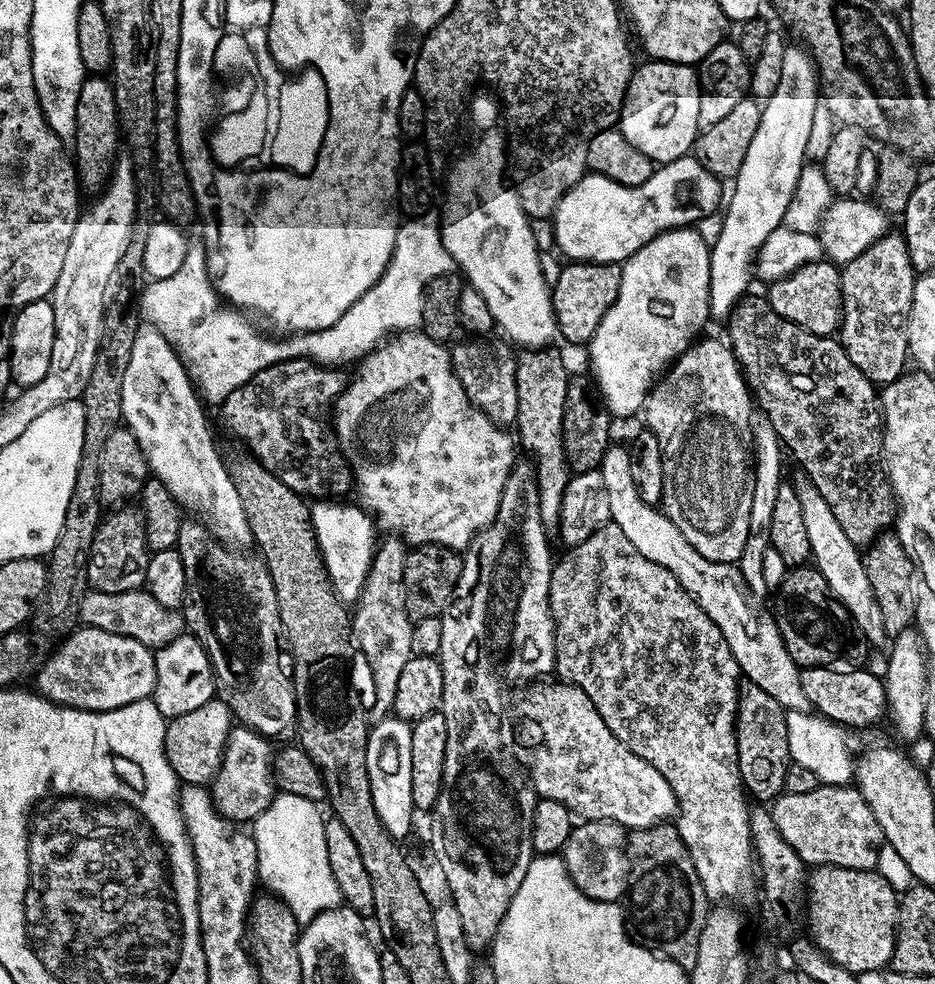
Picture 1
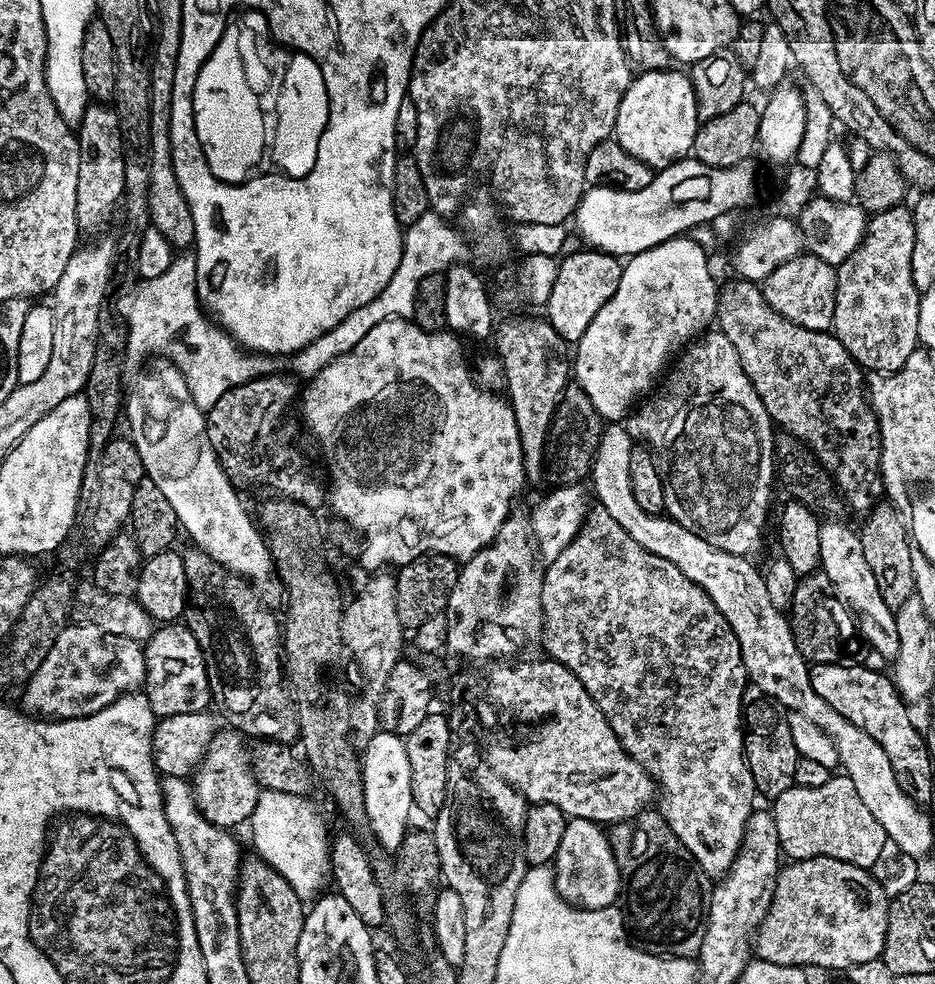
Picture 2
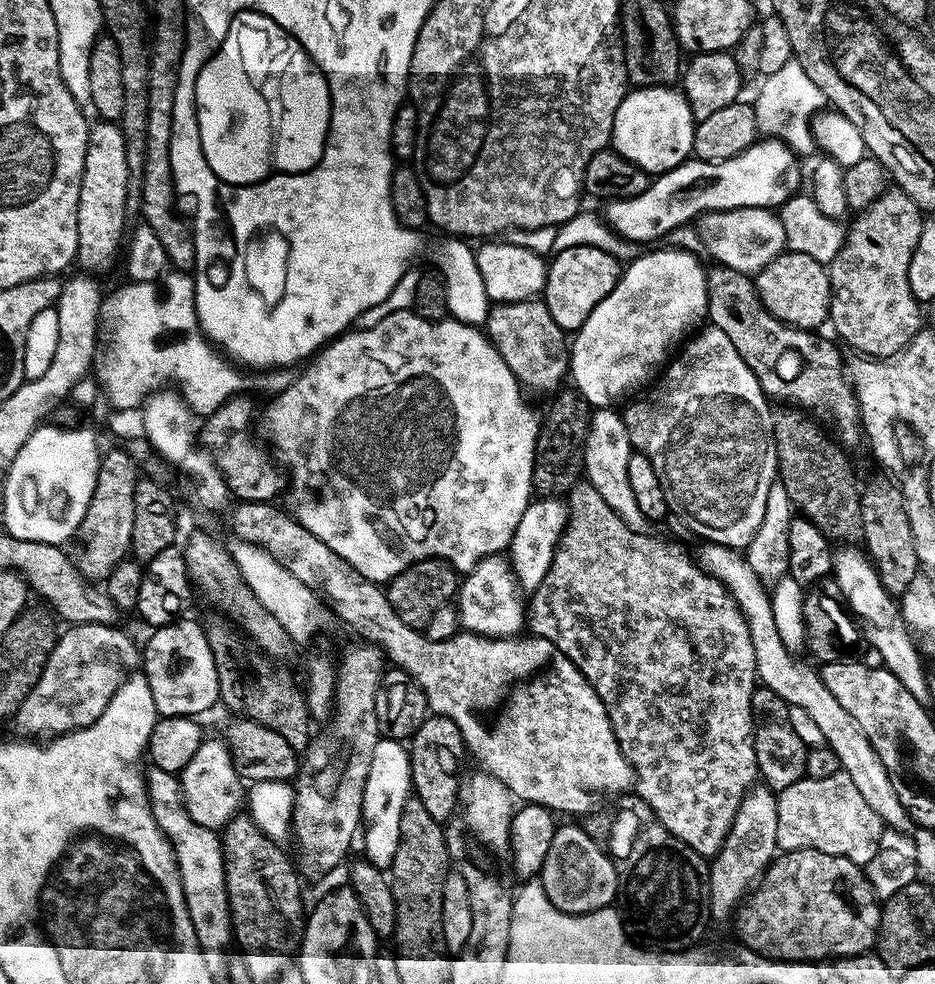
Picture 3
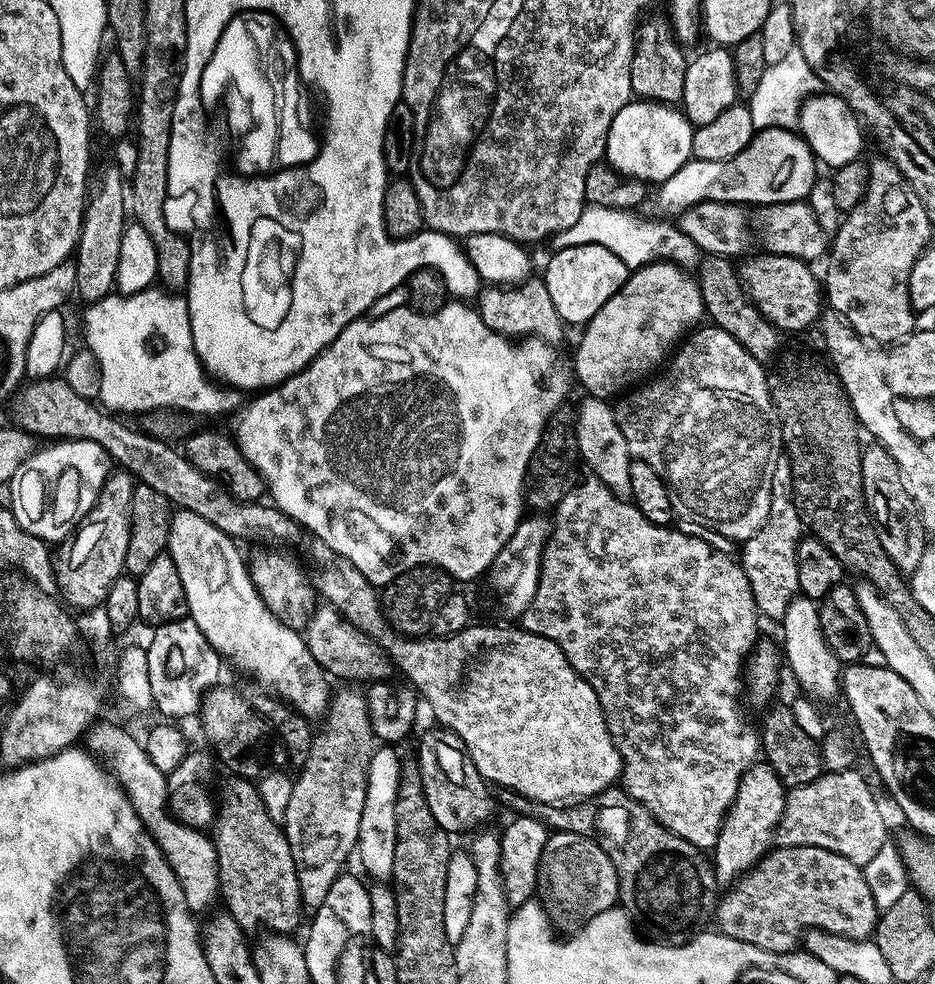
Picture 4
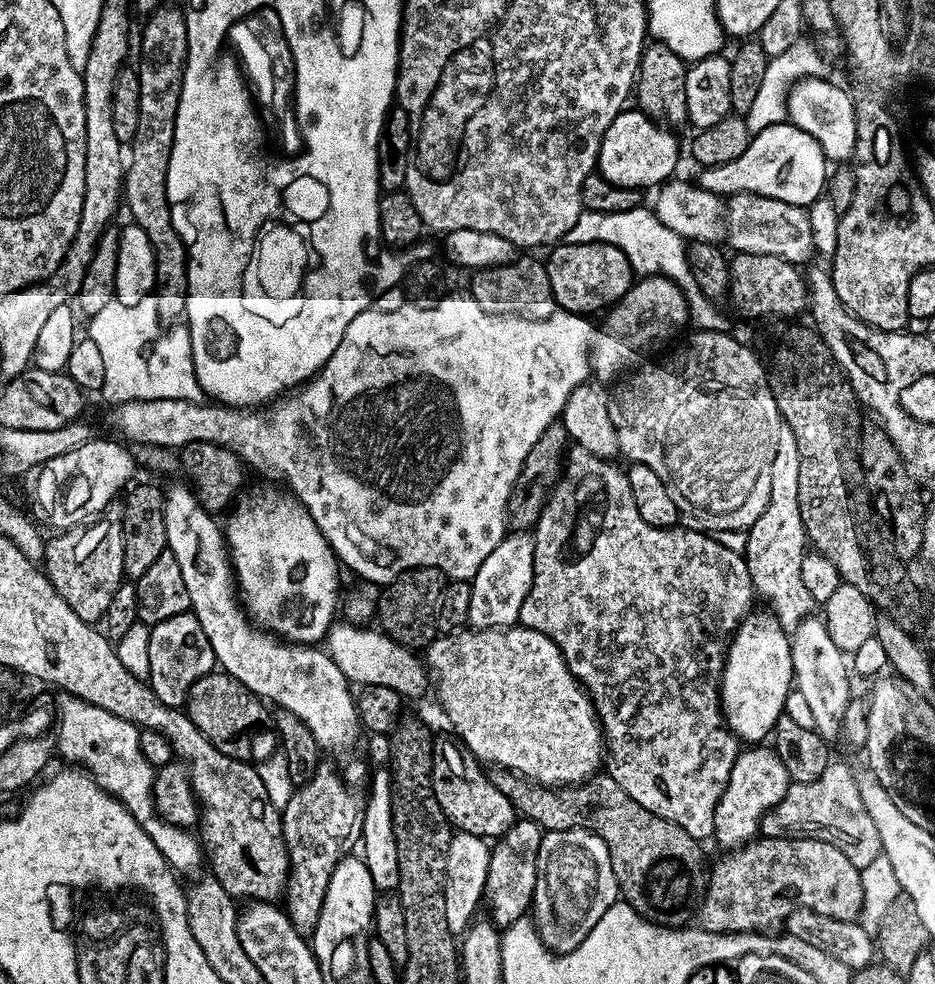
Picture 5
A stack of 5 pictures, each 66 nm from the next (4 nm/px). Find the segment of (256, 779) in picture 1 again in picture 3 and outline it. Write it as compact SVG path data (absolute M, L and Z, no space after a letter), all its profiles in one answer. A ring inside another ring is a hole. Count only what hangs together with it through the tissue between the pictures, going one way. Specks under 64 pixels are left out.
M206 738L201 742L194 758L190 758L190 762L186 762L184 769L178 773L178 779L186 810L190 818L198 822L198 826L223 830L235 816L241 815L246 800L246 784L237 774L232 755L223 739Z

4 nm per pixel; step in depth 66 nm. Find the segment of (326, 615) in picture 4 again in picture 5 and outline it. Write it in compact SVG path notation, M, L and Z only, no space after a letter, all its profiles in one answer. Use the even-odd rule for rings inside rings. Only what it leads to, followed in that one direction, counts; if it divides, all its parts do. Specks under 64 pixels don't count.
M335 623L326 637L326 651L334 663L343 672L349 683L364 687L366 685L389 686L398 690L405 699L418 698L425 694L432 684L423 659L420 659L407 645L397 643L387 633L371 627Z

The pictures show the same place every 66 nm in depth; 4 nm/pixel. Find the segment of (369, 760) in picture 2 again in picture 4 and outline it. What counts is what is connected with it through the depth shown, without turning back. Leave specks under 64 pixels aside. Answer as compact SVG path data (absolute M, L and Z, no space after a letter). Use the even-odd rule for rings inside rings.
M380 746L373 752L368 767L366 782L366 802L362 806L362 822L358 822L358 842L355 855L360 856L360 864L376 882L391 881L394 870L394 842L396 841L396 819L394 806L398 798L402 759L392 746Z

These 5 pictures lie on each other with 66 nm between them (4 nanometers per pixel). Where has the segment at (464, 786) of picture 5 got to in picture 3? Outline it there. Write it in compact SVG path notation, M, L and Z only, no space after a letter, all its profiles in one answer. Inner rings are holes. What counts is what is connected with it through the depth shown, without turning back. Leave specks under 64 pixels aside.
M429 715L427 720L418 726L410 741L412 758L412 787L415 799L426 806L430 818L444 822L457 811L458 801L462 796L462 780L456 777L456 756L466 752L464 735L450 718Z

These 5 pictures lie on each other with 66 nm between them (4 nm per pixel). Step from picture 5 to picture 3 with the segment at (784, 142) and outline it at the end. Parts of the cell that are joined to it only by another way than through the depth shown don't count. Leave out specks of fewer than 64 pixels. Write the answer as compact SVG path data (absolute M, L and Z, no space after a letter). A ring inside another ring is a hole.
M760 138L750 145L745 152L734 158L710 161L689 158L683 164L669 172L657 175L646 190L646 194L638 194L638 198L614 200L602 212L608 227L625 241L633 240L636 244L648 244L651 240L667 237L668 232L676 227L691 225L693 221L706 212L725 212L735 208L770 208L779 209L797 191L800 184L801 161L787 144L779 138Z

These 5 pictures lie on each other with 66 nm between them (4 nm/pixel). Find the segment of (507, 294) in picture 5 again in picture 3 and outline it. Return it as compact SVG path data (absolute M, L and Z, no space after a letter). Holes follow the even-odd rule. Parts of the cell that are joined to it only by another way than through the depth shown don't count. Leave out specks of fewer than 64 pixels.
M543 299L493 303L488 310L486 335L516 375L517 382L529 393L555 393L569 375L569 341L564 329L550 318L550 310Z

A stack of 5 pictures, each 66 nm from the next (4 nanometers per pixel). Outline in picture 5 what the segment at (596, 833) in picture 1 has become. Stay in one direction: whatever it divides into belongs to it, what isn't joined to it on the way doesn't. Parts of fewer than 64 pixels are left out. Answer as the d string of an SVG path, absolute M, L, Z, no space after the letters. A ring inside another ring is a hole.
M579 826L565 832L544 832L542 842L538 846L536 859L536 889L532 895L531 919L536 925L536 933L546 947L552 944L568 944L568 952L572 952L598 926L602 914L610 910L610 906L618 899L618 889L614 870L610 866L610 854L606 842L595 832L589 832Z

